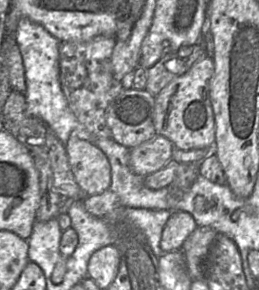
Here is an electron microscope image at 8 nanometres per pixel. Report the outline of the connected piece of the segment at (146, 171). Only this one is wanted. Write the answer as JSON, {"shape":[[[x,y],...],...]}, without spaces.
{"shape":[[[156,134],[152,139],[130,149],[130,167],[140,176],[152,174],[172,159],[173,148],[170,140]]]}

